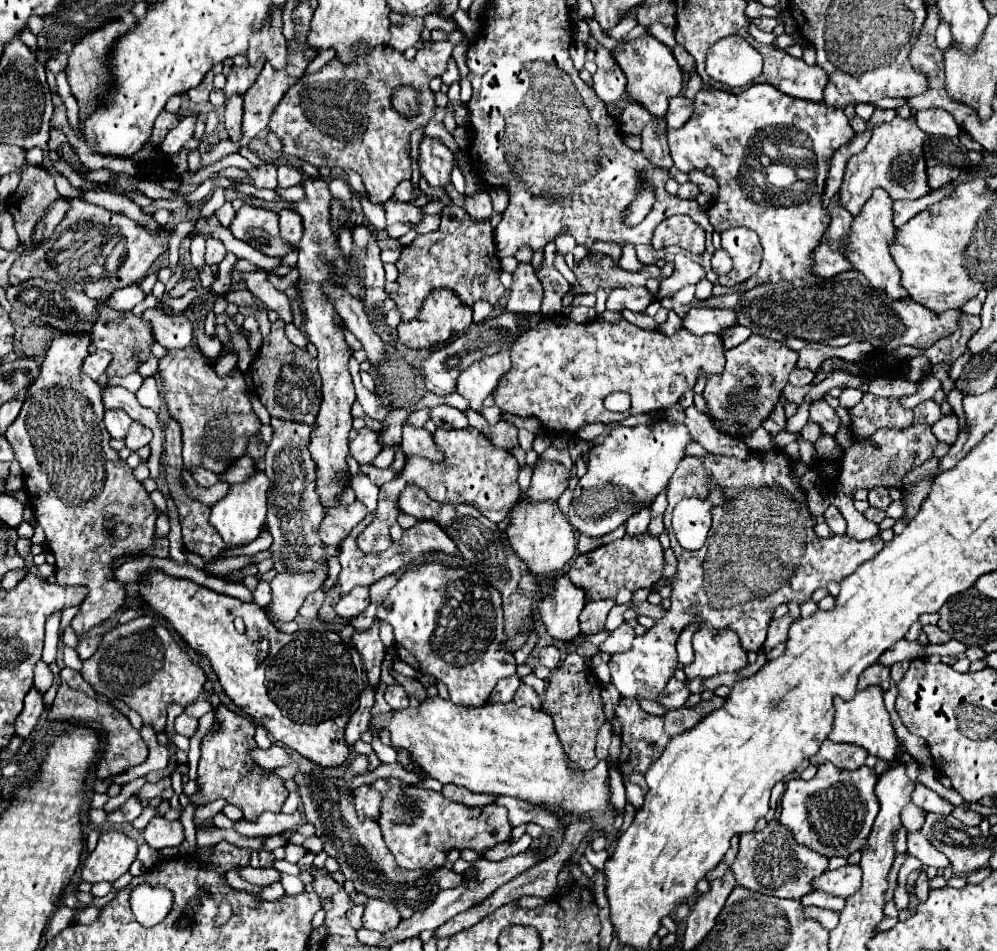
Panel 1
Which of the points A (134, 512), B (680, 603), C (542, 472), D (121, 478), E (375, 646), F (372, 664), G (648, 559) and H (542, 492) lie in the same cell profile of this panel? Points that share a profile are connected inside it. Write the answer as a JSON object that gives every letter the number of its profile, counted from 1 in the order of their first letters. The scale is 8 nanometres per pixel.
{"A":1,"B":2,"C":3,"D":1,"E":4,"F":4,"G":5,"H":3}

